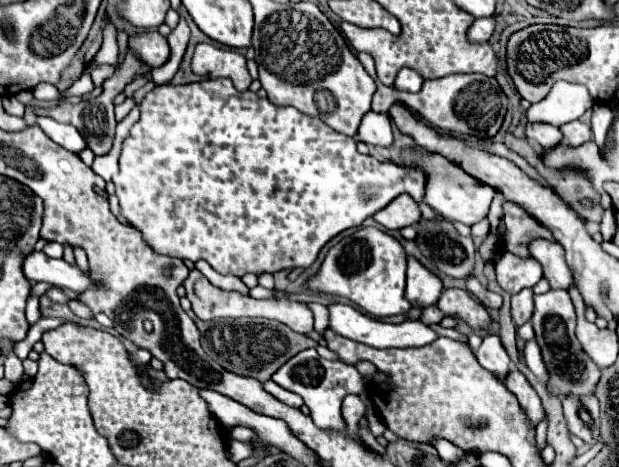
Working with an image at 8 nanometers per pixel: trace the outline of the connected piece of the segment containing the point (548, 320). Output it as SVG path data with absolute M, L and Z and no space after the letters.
M549 290L535 296L535 312L531 316L531 324L537 334L537 344L541 346L543 360L549 368L549 392L557 390L559 398L567 394L591 394L601 374L601 370L587 358L587 354L583 354L575 338L575 322L577 316L567 290Z

